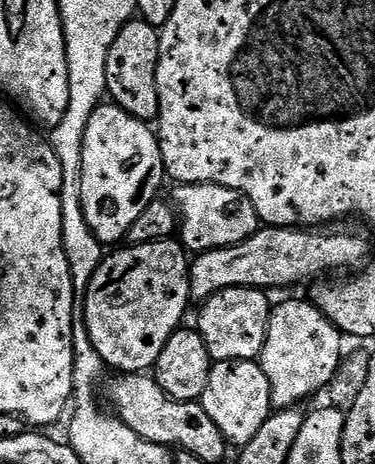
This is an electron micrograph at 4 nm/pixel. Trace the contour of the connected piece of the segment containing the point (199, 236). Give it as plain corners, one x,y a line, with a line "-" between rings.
178,185
175,190
172,201
180,218
180,241
191,254
238,245
260,228
258,213
252,203
235,189
219,185

